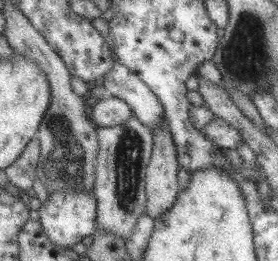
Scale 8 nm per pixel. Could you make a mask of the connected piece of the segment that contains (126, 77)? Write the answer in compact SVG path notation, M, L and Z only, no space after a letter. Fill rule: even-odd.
M114 56L113 67L103 79L104 86L108 89L107 95L125 101L142 125L153 130L159 124L161 115L164 114L160 101L133 71L121 65Z

